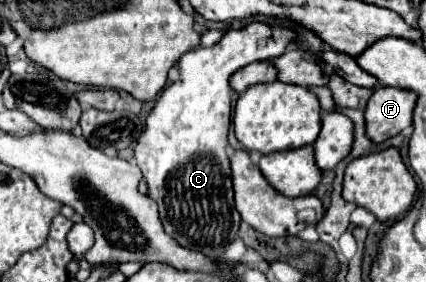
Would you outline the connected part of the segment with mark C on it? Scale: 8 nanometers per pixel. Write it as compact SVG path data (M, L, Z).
M249 23L241 31L227 31L223 39L199 51L189 51L179 59L179 81L169 85L157 99L153 111L145 121L145 131L135 145L135 161L147 181L149 197L159 205L159 217L165 233L171 235L181 247L195 249L207 257L221 257L225 245L229 245L239 231L241 215L235 209L231 169L227 155L227 133L231 117L231 87L229 77L249 63L279 57L295 33L291 29L271 27L269 23Z

